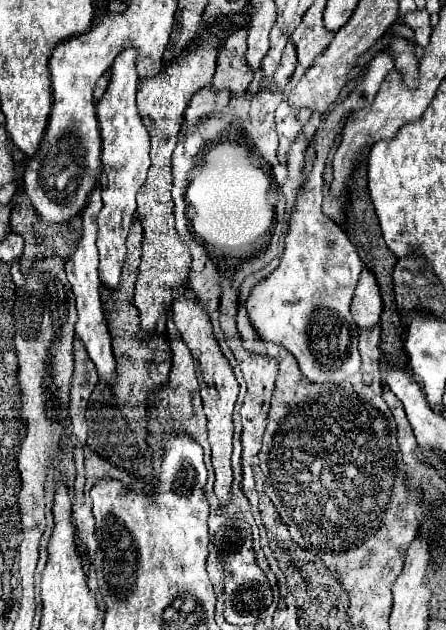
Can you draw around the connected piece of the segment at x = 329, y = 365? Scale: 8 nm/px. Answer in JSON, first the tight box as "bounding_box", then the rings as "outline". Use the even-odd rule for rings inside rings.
{"bounding_box":[247,49,395,383],"outline":[[[387,49],[379,51],[369,63],[369,73],[365,75],[365,79],[343,101],[335,103],[335,107],[321,121],[311,139],[315,143],[315,157],[311,171],[307,173],[305,181],[301,181],[301,189],[297,191],[281,263],[271,275],[267,275],[251,289],[251,295],[247,299],[247,315],[257,333],[263,339],[279,343],[287,351],[291,351],[299,363],[301,373],[313,383],[343,381],[349,375],[357,373],[361,367],[357,351],[357,325],[351,317],[349,305],[357,287],[359,273],[363,269],[363,261],[355,245],[349,241],[347,233],[333,221],[325,219],[325,215],[321,213],[323,167],[327,163],[329,149],[335,143],[335,131],[341,117],[347,111],[369,105],[375,99],[383,77],[393,67],[395,55]]]}

